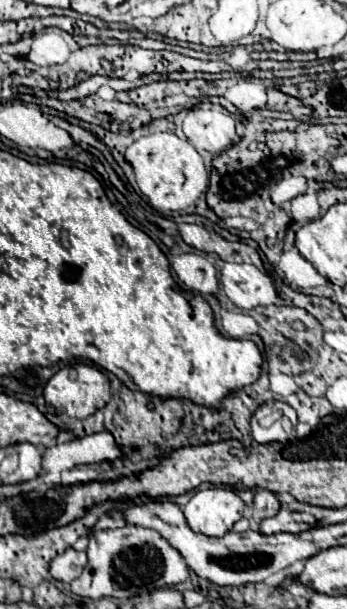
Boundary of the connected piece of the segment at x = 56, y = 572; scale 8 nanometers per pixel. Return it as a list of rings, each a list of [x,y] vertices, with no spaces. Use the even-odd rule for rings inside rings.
[[[68,547],[62,555],[52,559],[50,575],[58,581],[70,583],[72,579],[76,579],[80,575],[80,571],[86,567],[86,563],[88,563],[88,557],[84,551],[74,551],[72,547]]]

